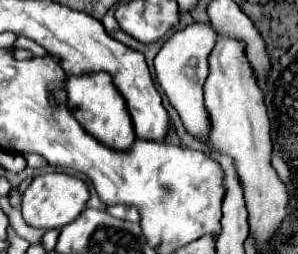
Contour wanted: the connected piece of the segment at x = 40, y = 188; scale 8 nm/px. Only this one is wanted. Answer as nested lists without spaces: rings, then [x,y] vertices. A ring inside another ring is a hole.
[[[49,172],[37,176],[29,188],[21,196],[21,212],[29,226],[49,230],[49,228],[63,228],[69,222],[73,222],[85,208],[85,202],[89,200],[89,190],[83,180],[63,174],[63,172]]]

